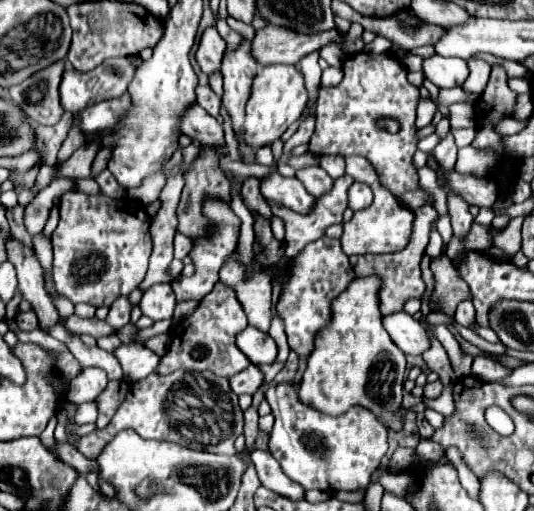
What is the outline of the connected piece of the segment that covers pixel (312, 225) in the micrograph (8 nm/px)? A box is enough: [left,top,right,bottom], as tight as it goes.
[267,175,353,259]

